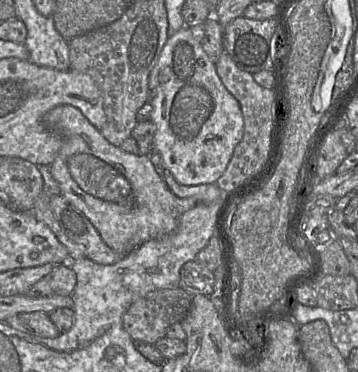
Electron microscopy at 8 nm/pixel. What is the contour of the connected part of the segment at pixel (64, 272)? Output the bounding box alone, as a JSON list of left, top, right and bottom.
[26,265,76,298]

